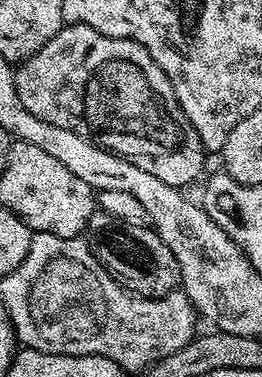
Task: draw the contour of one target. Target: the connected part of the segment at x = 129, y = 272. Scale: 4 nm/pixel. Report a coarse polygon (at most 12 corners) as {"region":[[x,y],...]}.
{"region":[[97,211],[85,240],[138,297],[180,288],[177,259],[146,224]]}

